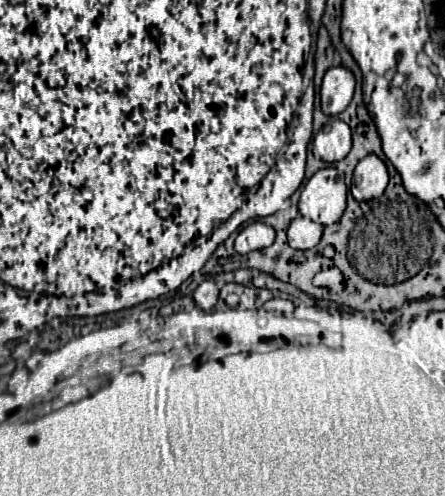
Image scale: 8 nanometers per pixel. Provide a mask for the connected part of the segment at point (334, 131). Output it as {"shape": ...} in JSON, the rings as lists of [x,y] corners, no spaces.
{"shape":[[[332,118],[322,126],[322,130],[314,136],[312,152],[324,162],[338,162],[342,160],[352,148],[352,136],[350,136],[350,126],[340,120]]]}

